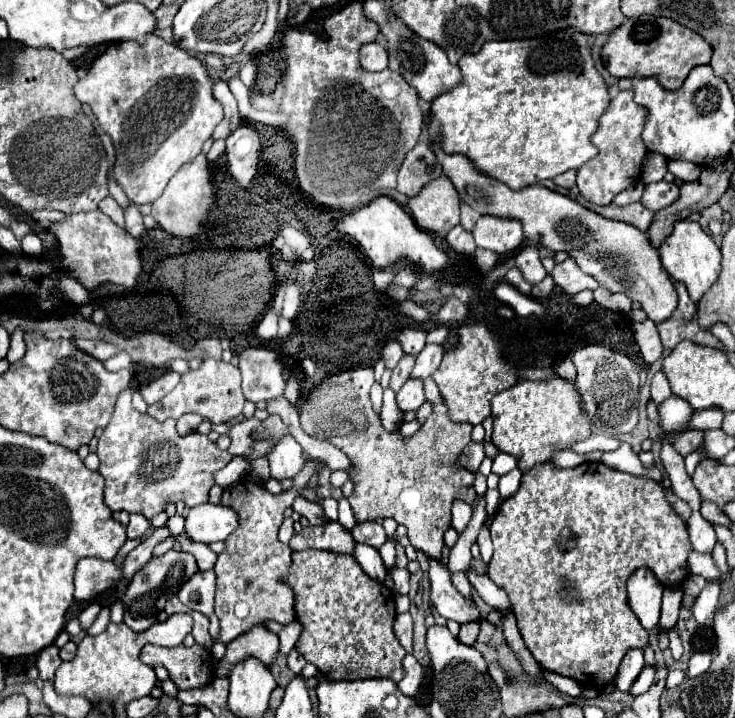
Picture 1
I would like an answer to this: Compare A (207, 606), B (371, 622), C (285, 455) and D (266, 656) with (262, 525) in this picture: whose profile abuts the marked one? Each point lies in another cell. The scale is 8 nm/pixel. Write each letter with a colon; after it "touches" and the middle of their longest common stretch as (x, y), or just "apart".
A: touches (214, 589)
B: touches (289, 586)
C: touches (301, 470)
D: touches (244, 633)

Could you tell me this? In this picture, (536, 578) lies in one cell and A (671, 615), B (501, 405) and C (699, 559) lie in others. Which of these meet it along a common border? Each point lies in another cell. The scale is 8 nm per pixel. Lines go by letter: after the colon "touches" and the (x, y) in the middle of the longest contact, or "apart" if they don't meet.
A: touches (673, 587)
B: touches (535, 465)
C: touches (687, 562)

